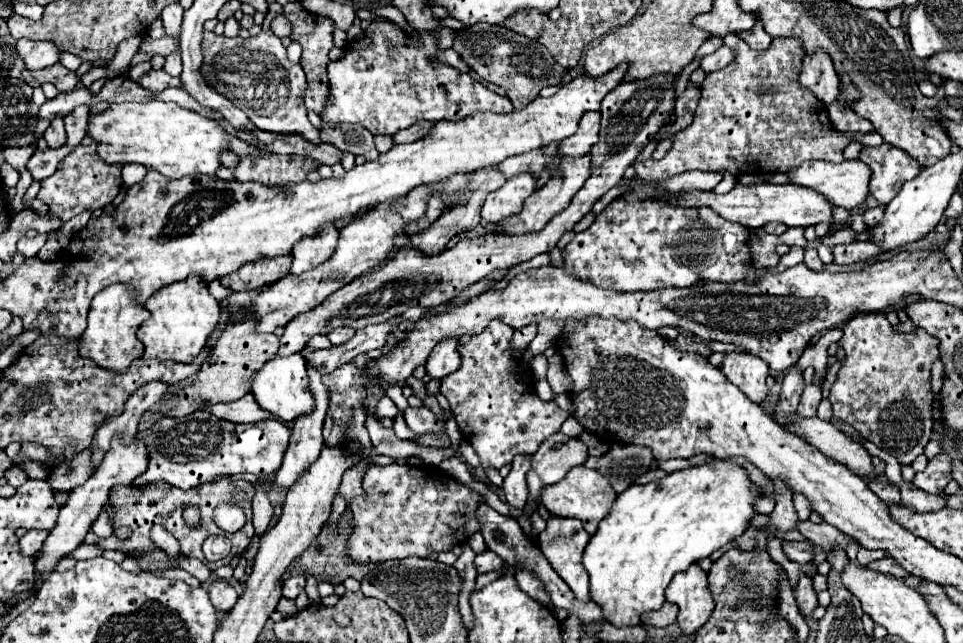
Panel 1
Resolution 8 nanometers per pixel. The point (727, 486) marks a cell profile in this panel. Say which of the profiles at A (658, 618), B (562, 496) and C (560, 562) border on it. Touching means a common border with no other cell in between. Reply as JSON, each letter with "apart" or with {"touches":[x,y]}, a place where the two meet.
{"A":{"touches":[650,610]},"B":{"touches":[605,515]},"C":{"touches":[585,569]}}

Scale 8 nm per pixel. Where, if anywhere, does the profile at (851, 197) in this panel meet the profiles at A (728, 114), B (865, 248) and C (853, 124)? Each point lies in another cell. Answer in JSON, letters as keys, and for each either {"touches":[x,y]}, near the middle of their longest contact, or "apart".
{"A":{"touches":[816,159]},"B":"apart","C":"apart"}

